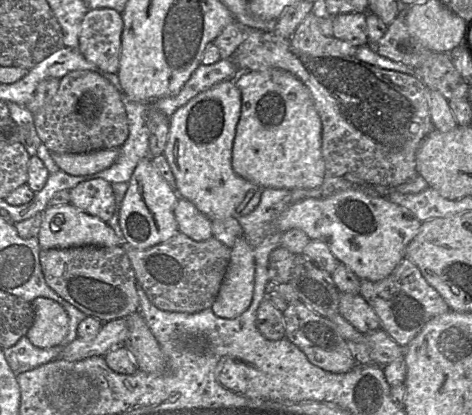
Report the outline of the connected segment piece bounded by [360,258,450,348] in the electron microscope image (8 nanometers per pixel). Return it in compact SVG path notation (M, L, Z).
M406 258L386 278L379 281L363 279L360 283L360 295L376 312L381 329L403 348L430 319L450 310L444 298L425 280L419 268Z

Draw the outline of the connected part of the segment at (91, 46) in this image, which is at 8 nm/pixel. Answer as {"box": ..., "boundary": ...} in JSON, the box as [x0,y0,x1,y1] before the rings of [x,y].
{"box":[79,9,123,74],"boundary":[[[114,9],[87,10],[79,34],[81,54],[102,71],[117,74],[123,26],[121,13]]]}

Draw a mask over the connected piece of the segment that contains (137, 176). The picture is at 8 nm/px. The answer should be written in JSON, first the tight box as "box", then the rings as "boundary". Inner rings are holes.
{"box":[119,156,179,249],"boundary":[[[147,156],[139,161],[121,204],[119,223],[126,242],[136,249],[148,249],[163,243],[179,232],[175,218],[178,193],[160,175]]]}

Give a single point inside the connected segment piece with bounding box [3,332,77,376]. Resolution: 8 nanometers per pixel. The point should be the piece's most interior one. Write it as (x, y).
(23, 356)

